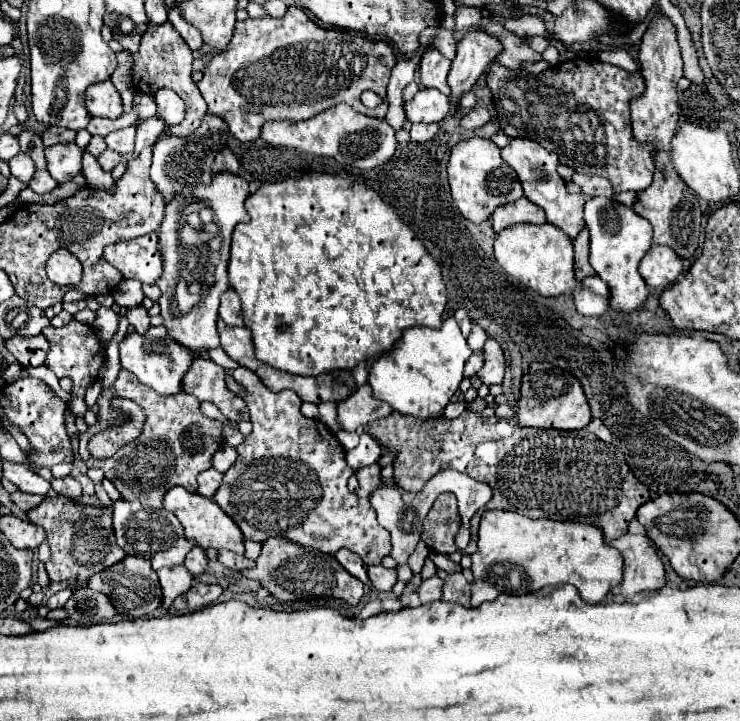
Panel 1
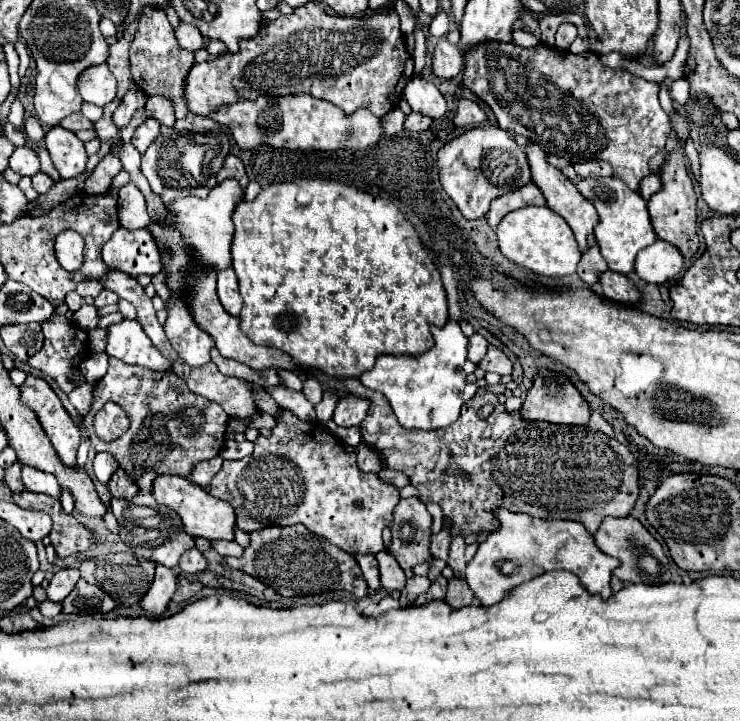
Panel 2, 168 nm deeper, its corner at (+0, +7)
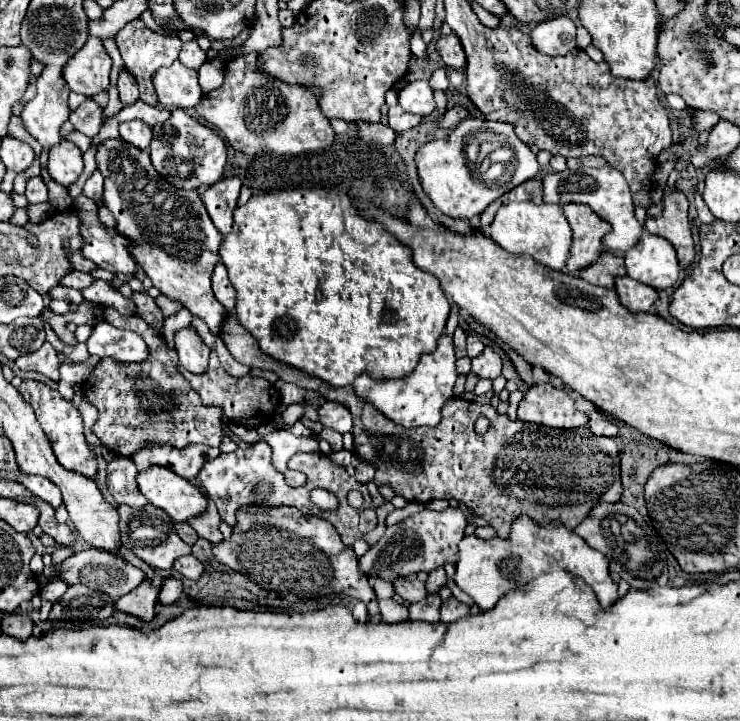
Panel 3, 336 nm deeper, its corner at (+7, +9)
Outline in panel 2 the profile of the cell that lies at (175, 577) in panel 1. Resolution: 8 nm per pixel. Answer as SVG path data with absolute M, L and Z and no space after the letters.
M156 566L156 576L154 576L154 582L150 586L150 590L146 592L146 596L140 600L140 606L158 616L166 610L168 602L172 600L172 594L176 590L176 574L172 568L166 568L166 566Z

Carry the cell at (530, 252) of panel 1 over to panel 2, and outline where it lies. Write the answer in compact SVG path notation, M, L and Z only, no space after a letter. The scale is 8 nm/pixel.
M528 206L528 208L508 212L508 216L504 216L502 222L498 224L496 234L498 234L500 252L508 260L540 276L560 278L560 276L574 274L576 264L582 256L568 222L560 214L552 212L548 206Z

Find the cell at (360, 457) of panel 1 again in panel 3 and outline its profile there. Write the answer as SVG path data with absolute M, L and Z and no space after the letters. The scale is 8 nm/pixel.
M361 460L361 462L357 464L357 474L355 474L355 478L357 478L361 484L367 484L369 480L373 480L373 476L375 476L375 468L373 468L369 462Z

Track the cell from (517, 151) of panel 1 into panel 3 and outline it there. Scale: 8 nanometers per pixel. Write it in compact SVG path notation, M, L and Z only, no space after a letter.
M563 204L563 214L573 230L573 244L567 258L567 270L579 272L581 268L595 262L603 250L601 238L611 226L601 220L587 204Z

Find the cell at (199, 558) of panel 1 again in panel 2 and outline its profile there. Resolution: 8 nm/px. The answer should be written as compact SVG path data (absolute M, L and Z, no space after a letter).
M192 548L186 554L182 554L182 558L180 558L180 570L188 572L188 574L204 572L206 570L206 558L198 552L198 548Z

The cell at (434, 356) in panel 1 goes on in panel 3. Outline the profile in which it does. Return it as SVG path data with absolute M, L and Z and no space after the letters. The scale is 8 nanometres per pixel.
M443 334L437 340L437 350L431 354L423 354L417 368L405 378L391 378L391 380L375 380L371 374L361 374L353 388L357 396L369 400L377 410L381 410L393 422L405 428L417 426L437 426L441 422L441 410L449 398L453 398L453 386L457 382L457 368L455 368L455 350L453 338Z

